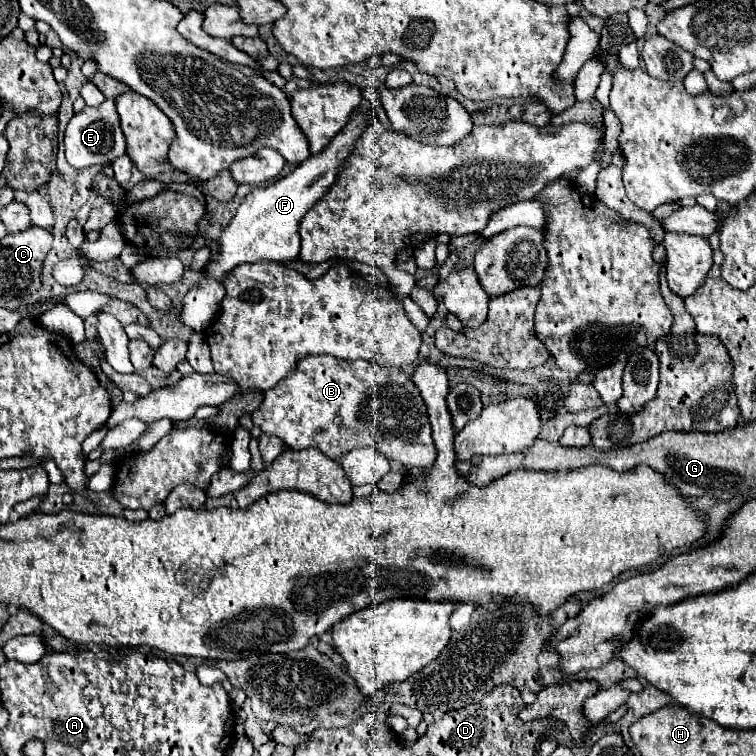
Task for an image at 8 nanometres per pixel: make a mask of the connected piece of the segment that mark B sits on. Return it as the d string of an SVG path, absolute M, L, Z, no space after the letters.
M308 356L308 360L302 360L296 368L296 372L292 372L292 376L286 376L276 388L270 388L266 394L264 394L264 402L258 410L254 410L250 414L250 420L262 428L264 434L270 434L270 436L278 436L286 442L288 448L292 450L304 450L304 448L318 448L320 452L324 452L328 458L334 458L334 460L340 460L344 454L348 454L350 450L358 448L358 446L372 446L376 448L380 454L384 454L390 462L396 462L396 464L402 464L406 468L430 468L436 460L436 448L434 448L434 442L432 442L432 430L430 430L430 420L428 420L428 414L426 414L426 404L420 396L420 390L416 388L416 384L412 382L412 376L404 370L404 368L384 368L380 364L372 364L370 360L336 360L332 356Z

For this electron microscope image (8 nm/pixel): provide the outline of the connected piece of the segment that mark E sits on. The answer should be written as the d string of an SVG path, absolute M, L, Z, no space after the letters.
M106 100L100 108L86 106L80 114L74 114L66 128L64 146L66 146L66 160L74 168L88 168L94 164L110 164L116 158L124 156L126 140L124 140L122 128L120 128L120 120L116 116L114 100Z

